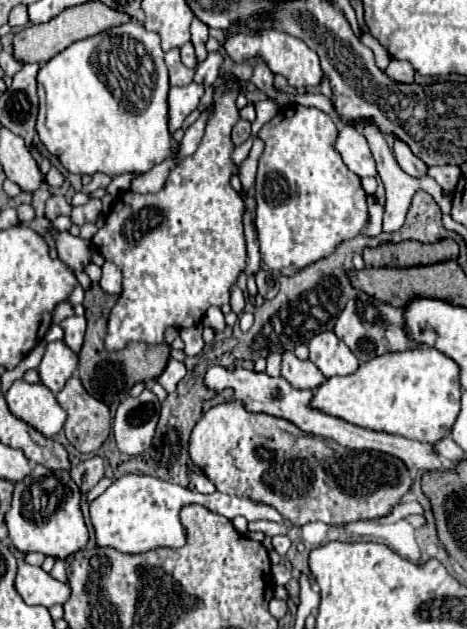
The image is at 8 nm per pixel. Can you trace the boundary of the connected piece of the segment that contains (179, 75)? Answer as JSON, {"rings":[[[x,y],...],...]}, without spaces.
{"rings":[[[169,49],[165,53],[165,63],[169,67],[169,79],[171,79],[171,85],[189,85],[193,81],[193,75],[195,71],[185,67],[179,59],[179,49]]]}

